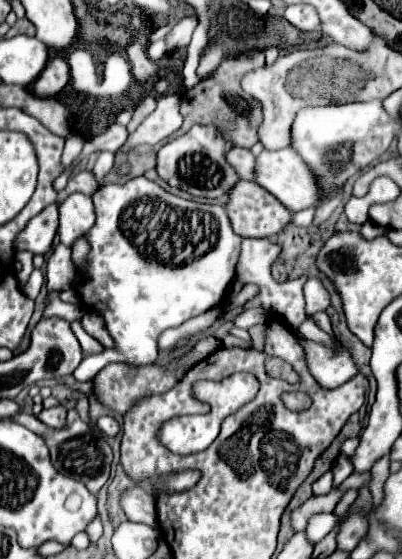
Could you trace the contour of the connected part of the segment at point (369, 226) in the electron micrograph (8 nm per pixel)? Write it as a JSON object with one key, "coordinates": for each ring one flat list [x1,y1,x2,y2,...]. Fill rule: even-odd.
{"coordinates":[[369,220,361,226,360,233,364,238,371,240,377,236,383,235,385,233,385,228,376,225]]}

